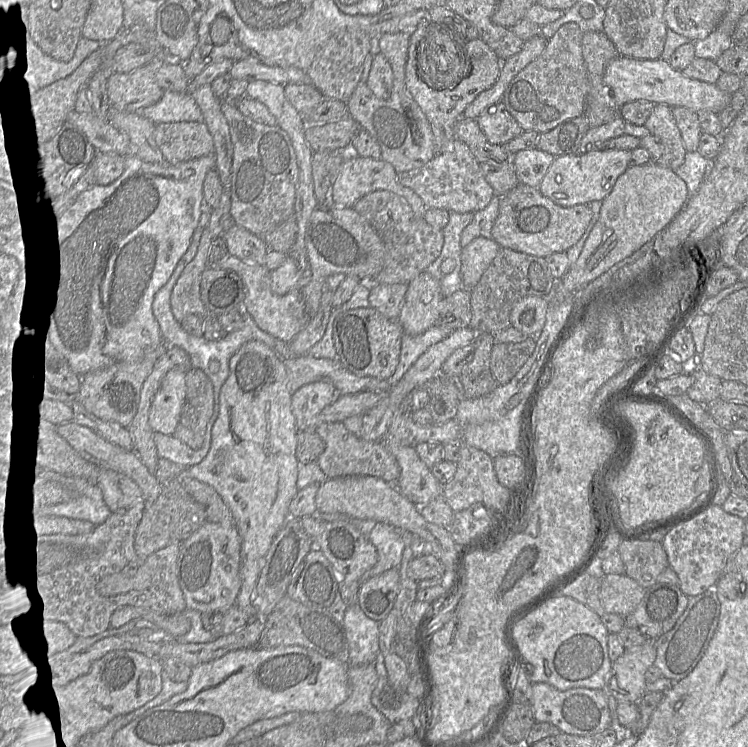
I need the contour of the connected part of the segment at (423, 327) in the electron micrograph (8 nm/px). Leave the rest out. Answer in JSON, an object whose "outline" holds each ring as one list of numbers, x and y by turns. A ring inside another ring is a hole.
{"outline":[[427,271,411,280,398,317,404,333,416,336,436,326,443,298,440,280]]}

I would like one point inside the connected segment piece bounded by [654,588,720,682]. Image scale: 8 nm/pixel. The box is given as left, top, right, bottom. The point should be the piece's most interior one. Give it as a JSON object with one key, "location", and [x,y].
{"location":[679,650]}

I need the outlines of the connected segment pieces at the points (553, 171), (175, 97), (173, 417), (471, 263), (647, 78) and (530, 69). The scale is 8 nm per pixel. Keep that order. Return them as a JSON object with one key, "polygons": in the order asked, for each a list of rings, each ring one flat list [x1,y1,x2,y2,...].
{"polygons":[[[618,149,555,157,538,189,543,196,562,207,602,201,611,192,618,177,629,167,630,157,631,151]],[[164,90,161,99,136,112,154,124,172,122,203,122,202,112,192,95]],[[174,368,162,379,160,388,152,401,148,420,154,432,173,435,186,402,187,371]],[[477,237,461,249,462,289,471,291,496,257,500,246,494,239]],[[618,56,607,65,603,82,610,89,618,107,631,101,647,100,654,104,666,104,671,108,685,107,694,112,709,110,720,113,730,104,732,98,732,94,722,91,716,84,689,78,660,58,634,59]],[[574,22,562,25,548,39,543,53,521,70,506,88,502,102,523,131,545,133,584,114,589,92,582,54,583,32]]]}

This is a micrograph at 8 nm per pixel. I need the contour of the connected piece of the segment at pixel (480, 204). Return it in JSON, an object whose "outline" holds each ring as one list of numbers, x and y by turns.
{"outline":[[457,138,450,144,447,151,435,155,420,168,399,173,397,178,401,185,412,189,421,198,426,209,437,208,457,213,475,213,484,209,495,195,482,174,480,163,468,146]]}

